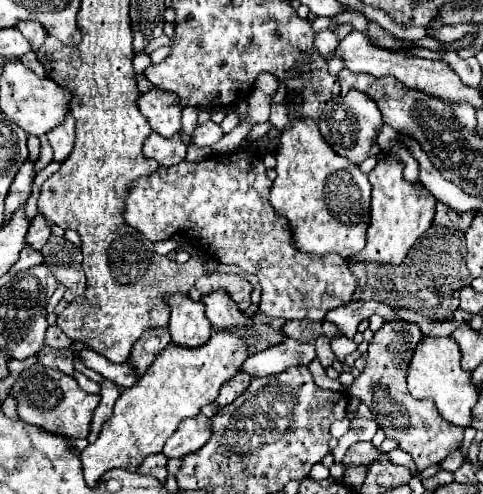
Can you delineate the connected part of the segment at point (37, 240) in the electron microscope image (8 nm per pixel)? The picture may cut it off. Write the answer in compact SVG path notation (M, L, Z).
M37 212L27 232L27 244L31 244L33 250L41 250L43 244L49 240L49 236L51 236L51 224L45 220L41 212Z

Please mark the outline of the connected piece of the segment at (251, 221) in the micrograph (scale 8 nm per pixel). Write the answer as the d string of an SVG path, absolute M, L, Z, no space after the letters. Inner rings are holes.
M269 122L253 124L243 146L231 154L209 156L201 162L183 162L171 168L159 168L155 174L137 180L131 186L131 192L125 200L125 220L129 226L143 232L151 242L167 240L169 234L183 232L199 254L205 254L211 258L217 256L213 258L215 262L235 264L245 272L255 274L259 278L262 289L259 312L273 318L283 318L283 320L293 320L293 318L323 320L331 308L337 308L351 300L351 294L355 292L357 282L347 268L347 260L341 258L339 254L317 256L317 254L307 254L297 250L293 246L293 232L289 228L287 218L277 214L269 204L271 180L265 174L265 164L258 155L247 152L245 148L253 140L263 138L269 126L271 126Z

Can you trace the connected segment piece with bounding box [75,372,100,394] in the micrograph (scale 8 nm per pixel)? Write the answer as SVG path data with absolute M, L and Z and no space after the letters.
M75 372L75 380L77 384L88 393L98 394L100 392L100 385L81 374L81 372Z

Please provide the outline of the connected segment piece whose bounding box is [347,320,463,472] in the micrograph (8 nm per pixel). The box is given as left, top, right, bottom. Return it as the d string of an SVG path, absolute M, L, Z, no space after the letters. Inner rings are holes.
M385 322L383 328L375 332L373 340L369 342L367 364L363 372L353 380L353 384L347 390L349 396L359 398L371 408L379 422L379 428L385 432L387 438L399 440L399 448L411 454L419 472L423 472L429 466L441 464L451 452L459 450L463 442L463 428L443 420L443 416L439 416L431 400L417 400L407 390L405 370L421 338L423 334L413 322Z

